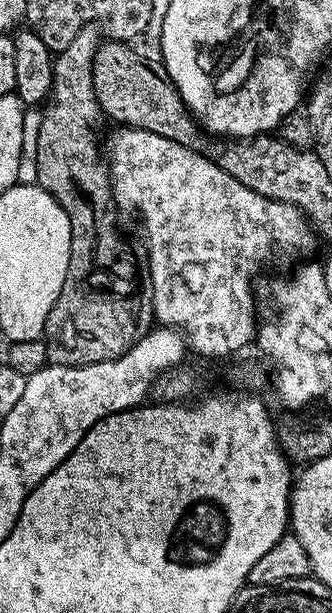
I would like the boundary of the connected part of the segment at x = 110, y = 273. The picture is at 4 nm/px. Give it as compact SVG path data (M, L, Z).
M93 25L79 29L79 33L75 33L75 41L71 41L67 49L56 52L53 60L53 94L47 100L46 111L40 112L37 124L36 186L53 194L63 213L67 213L71 220L71 261L63 289L47 317L43 336L48 344L48 362L68 367L119 358L137 344L155 323L149 268L133 256L132 245L121 239L121 231L117 228L119 208L113 202L113 187L109 184L109 169L103 158L103 143L97 140L97 131L93 128L103 119L93 88L93 58L103 42L96 30L98 28Z

